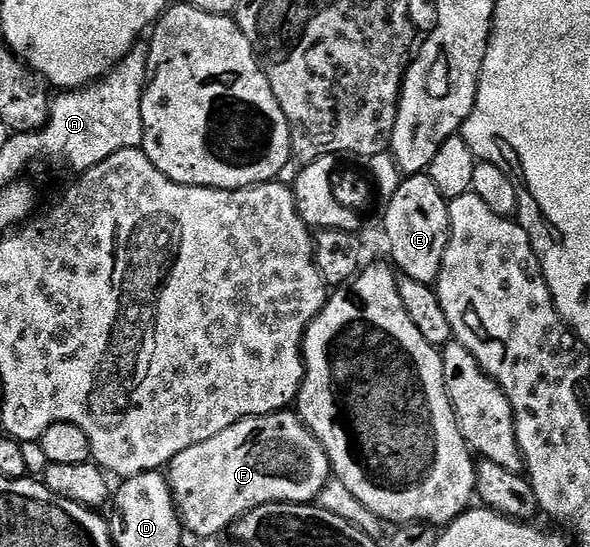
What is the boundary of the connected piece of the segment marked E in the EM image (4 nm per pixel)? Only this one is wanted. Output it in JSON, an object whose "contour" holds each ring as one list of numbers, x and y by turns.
{"contour":[[429,174,408,175,399,182,396,193,385,204,386,235,390,238,393,266,401,274,431,285,437,284,444,257,446,239,450,235,450,205,432,185]]}

